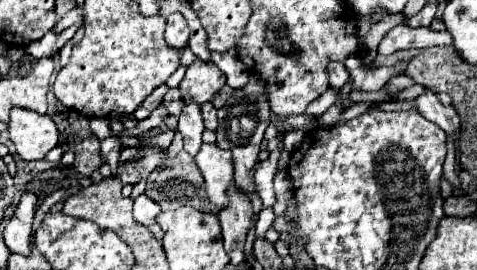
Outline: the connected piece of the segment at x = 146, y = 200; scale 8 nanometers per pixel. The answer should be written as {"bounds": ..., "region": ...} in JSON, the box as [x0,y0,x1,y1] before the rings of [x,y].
{"bounds":[133,193,163,239],"region":[[[141,193],[141,195],[135,199],[135,205],[133,205],[133,217],[135,217],[135,221],[141,223],[141,225],[145,225],[145,227],[149,227],[157,239],[163,237],[161,227],[155,223],[155,217],[159,215],[159,211],[161,211],[159,205],[157,205],[149,195]]]}

